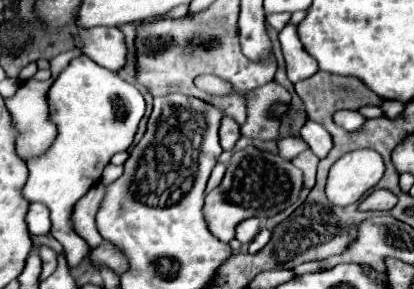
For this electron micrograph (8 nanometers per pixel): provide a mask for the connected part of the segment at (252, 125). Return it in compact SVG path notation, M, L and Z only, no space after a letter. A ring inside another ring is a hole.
M268 82L256 90L246 92L246 108L248 108L248 118L240 126L240 134L248 138L258 138L258 140L271 140L279 135L281 121L269 119L268 108L276 100L288 102L290 94L280 88L278 82ZM284 96L288 96L284 100Z

